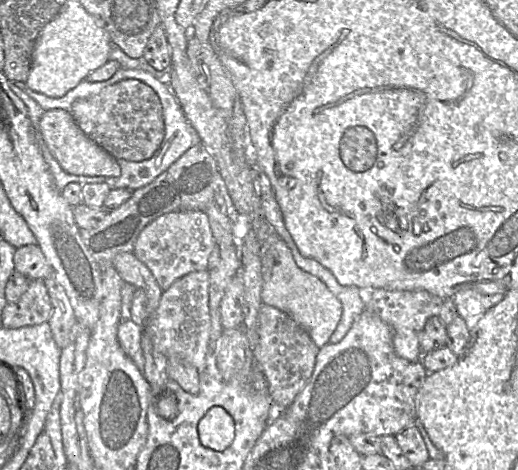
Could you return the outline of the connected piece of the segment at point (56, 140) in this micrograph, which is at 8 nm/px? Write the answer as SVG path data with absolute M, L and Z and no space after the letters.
M64 109L46 110L39 123L40 133L52 155L62 169L72 175L119 177L118 161L96 144L79 128L70 111Z

